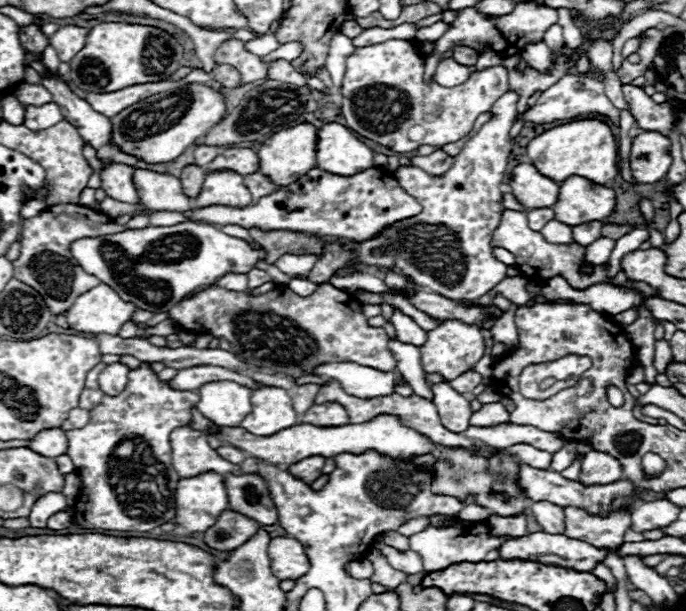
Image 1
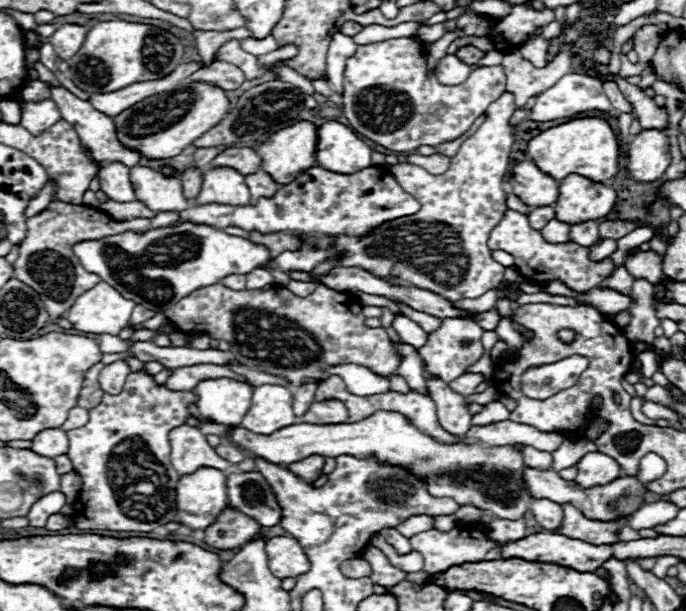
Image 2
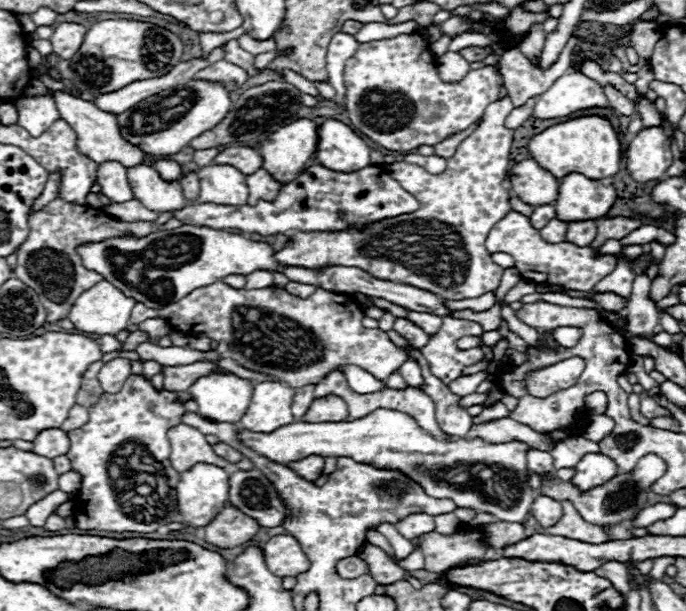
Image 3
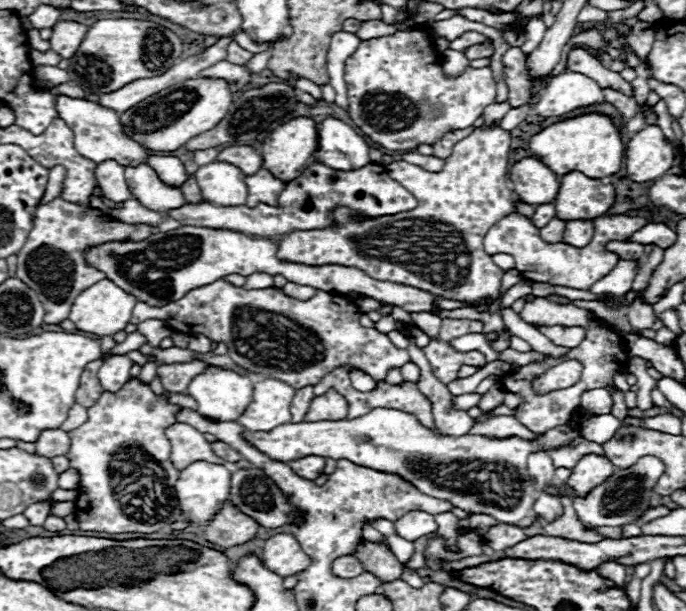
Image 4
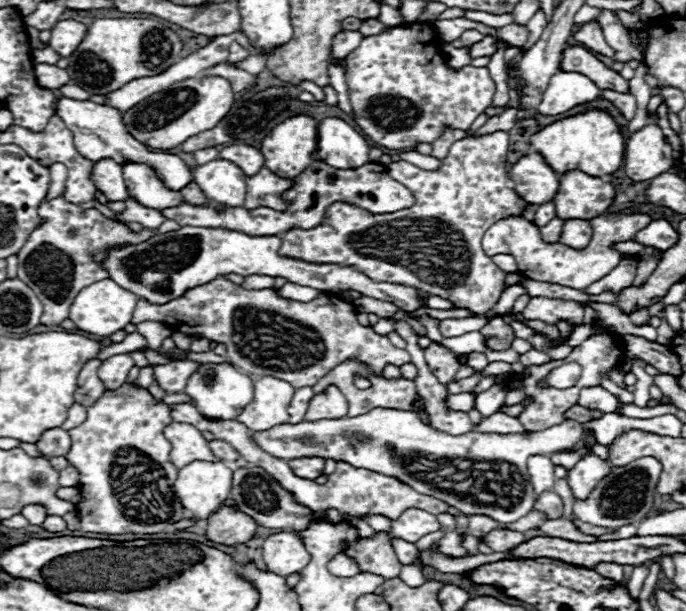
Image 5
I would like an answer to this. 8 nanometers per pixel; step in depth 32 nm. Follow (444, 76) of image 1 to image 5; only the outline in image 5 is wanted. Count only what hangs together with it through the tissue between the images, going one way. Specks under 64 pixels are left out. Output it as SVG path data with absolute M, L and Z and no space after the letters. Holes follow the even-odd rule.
M448 42L444 46L444 54L448 58L448 66L452 66L454 70L470 64L470 46L462 46L462 48L456 48L452 42Z

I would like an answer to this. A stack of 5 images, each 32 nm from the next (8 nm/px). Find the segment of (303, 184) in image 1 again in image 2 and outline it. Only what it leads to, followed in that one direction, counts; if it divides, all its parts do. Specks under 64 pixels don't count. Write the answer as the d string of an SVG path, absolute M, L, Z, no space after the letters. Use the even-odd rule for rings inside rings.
M312 166L296 182L282 186L274 198L260 198L256 206L222 206L222 204L204 204L190 206L188 210L178 212L182 222L196 222L216 228L236 226L246 232L302 232L302 234L348 234L364 236L382 222L416 214L420 210L418 200L402 190L402 186L390 176L382 166L370 166L356 174L332 174L322 166Z

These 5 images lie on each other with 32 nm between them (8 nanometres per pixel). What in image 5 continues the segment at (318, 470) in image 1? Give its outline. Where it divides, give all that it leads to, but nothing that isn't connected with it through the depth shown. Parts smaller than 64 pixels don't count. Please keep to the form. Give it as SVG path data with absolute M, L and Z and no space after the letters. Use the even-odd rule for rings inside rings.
M294 458L288 464L296 476L308 478L308 480L316 480L324 470L322 458Z

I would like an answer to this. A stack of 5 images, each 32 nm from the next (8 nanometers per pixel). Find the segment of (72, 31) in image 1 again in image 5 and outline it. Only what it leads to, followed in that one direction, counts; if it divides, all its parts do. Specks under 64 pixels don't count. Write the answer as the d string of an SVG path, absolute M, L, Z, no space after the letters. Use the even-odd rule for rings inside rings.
M58 20L52 26L52 38L50 38L50 48L58 52L60 56L70 56L72 50L82 42L86 34L86 24L76 22L76 20Z

